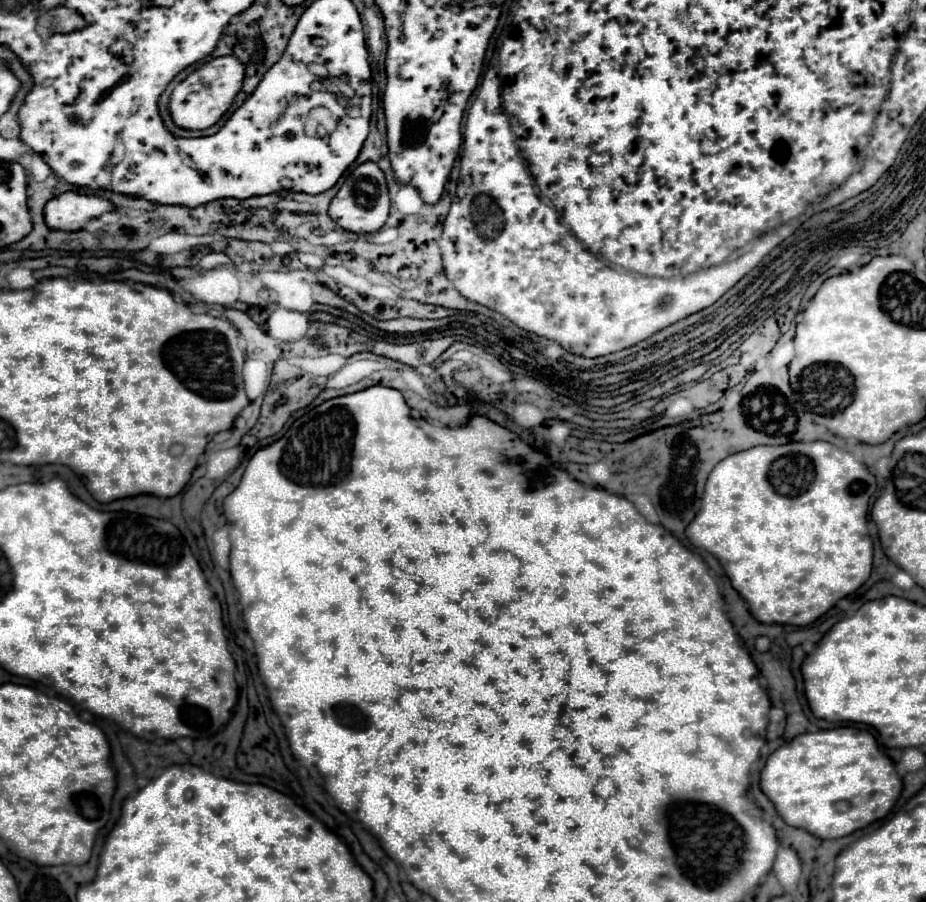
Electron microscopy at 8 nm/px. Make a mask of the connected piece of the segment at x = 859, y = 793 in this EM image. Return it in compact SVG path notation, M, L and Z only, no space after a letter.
M840 726L832 730L800 734L790 742L782 744L778 750L774 750L768 756L764 770L760 772L760 788L770 798L778 816L788 826L802 828L826 840L848 836L854 830L866 828L868 824L884 818L900 796L902 780L896 774L892 760L878 748L870 732L852 726Z

